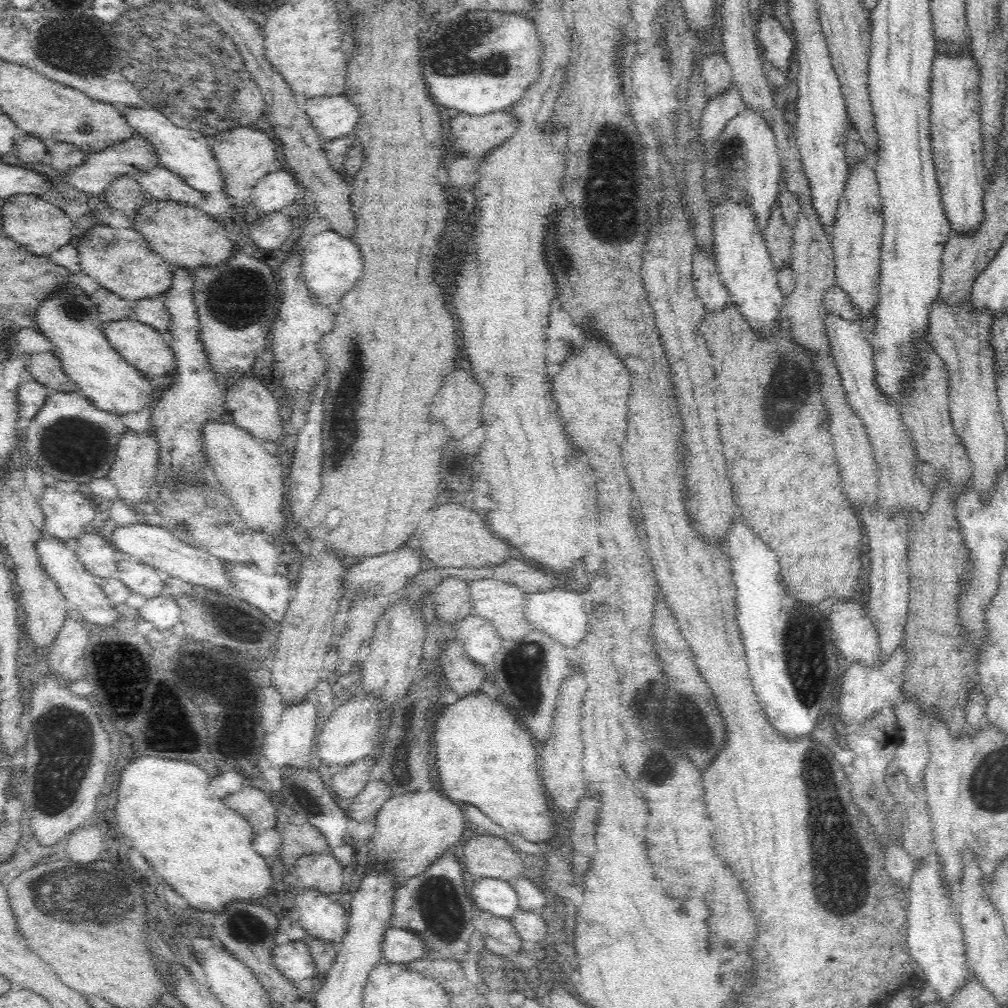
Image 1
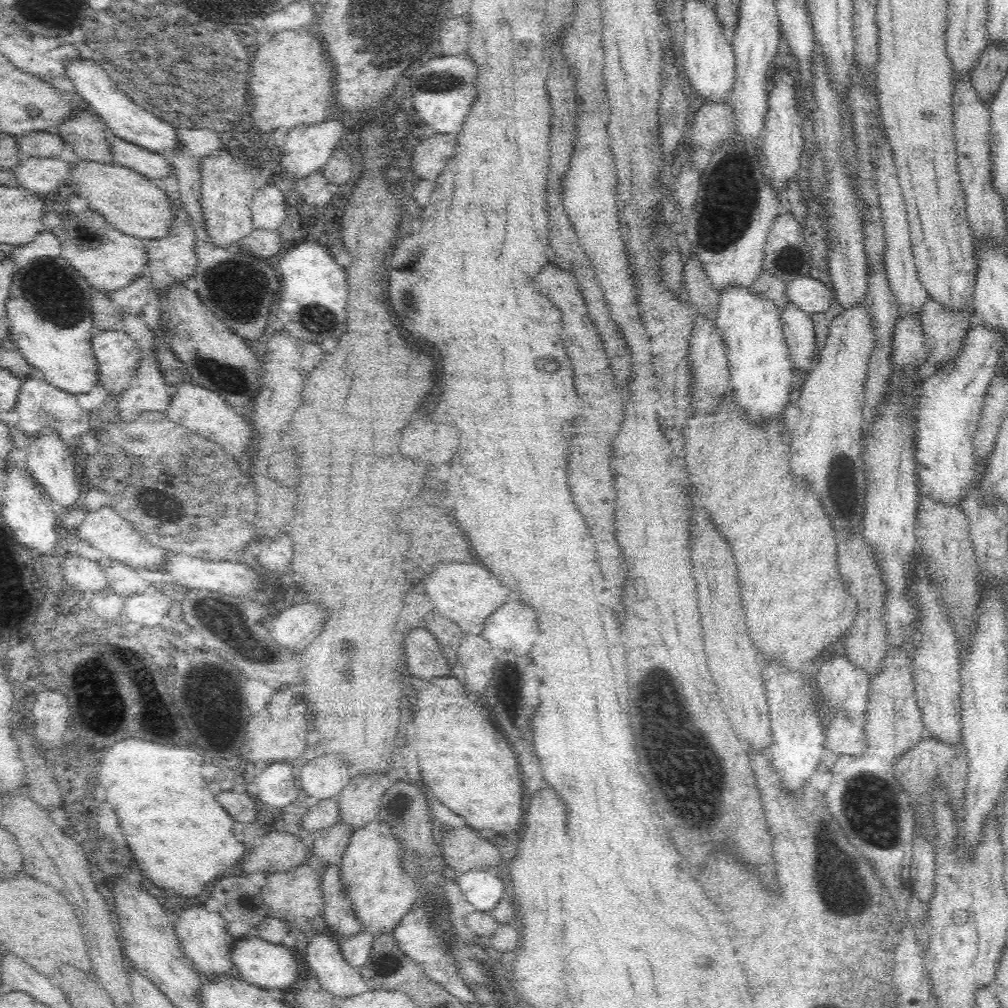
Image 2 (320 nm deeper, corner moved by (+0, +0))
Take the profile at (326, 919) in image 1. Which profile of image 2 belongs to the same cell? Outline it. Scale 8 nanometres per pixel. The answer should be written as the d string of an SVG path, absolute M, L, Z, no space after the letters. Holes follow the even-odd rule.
M326 933L309 935L308 941L306 964L324 991L344 1000L369 990L359 969L342 959L338 939Z

